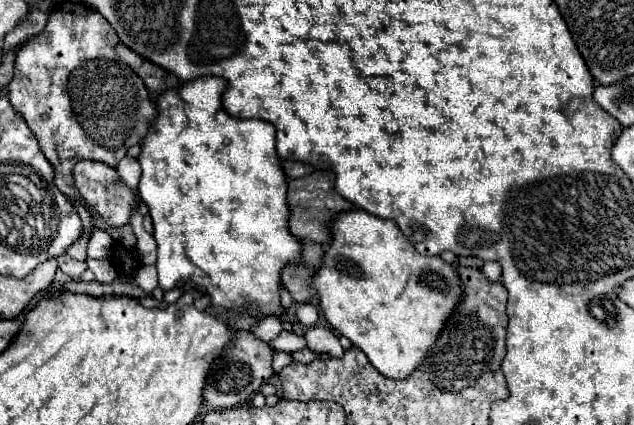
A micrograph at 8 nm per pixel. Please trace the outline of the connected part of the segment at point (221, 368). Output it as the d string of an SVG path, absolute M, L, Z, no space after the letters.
M239 330L235 344L229 346L227 354L217 360L217 364L213 366L207 378L207 388L203 392L205 402L209 402L213 408L233 408L251 400L261 390L261 386L267 384L269 378L273 376L271 356L273 356L273 348L267 342L259 340L251 332Z

